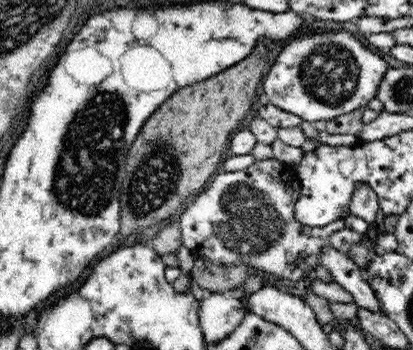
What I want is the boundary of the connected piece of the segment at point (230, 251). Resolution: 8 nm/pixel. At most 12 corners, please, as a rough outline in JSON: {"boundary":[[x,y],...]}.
{"boundary":[[277,158],[217,172],[181,213],[182,245],[218,265],[314,274],[329,225],[297,221]]}

